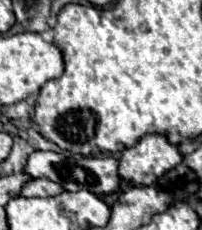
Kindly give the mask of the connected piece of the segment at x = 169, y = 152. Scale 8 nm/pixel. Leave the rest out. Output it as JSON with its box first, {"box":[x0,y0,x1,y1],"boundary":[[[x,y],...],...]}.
{"box":[120,135,182,185],"boundary":[[[146,135],[136,147],[124,149],[120,159],[120,177],[140,185],[154,185],[166,171],[182,163],[178,145],[168,143],[164,135]]]}

